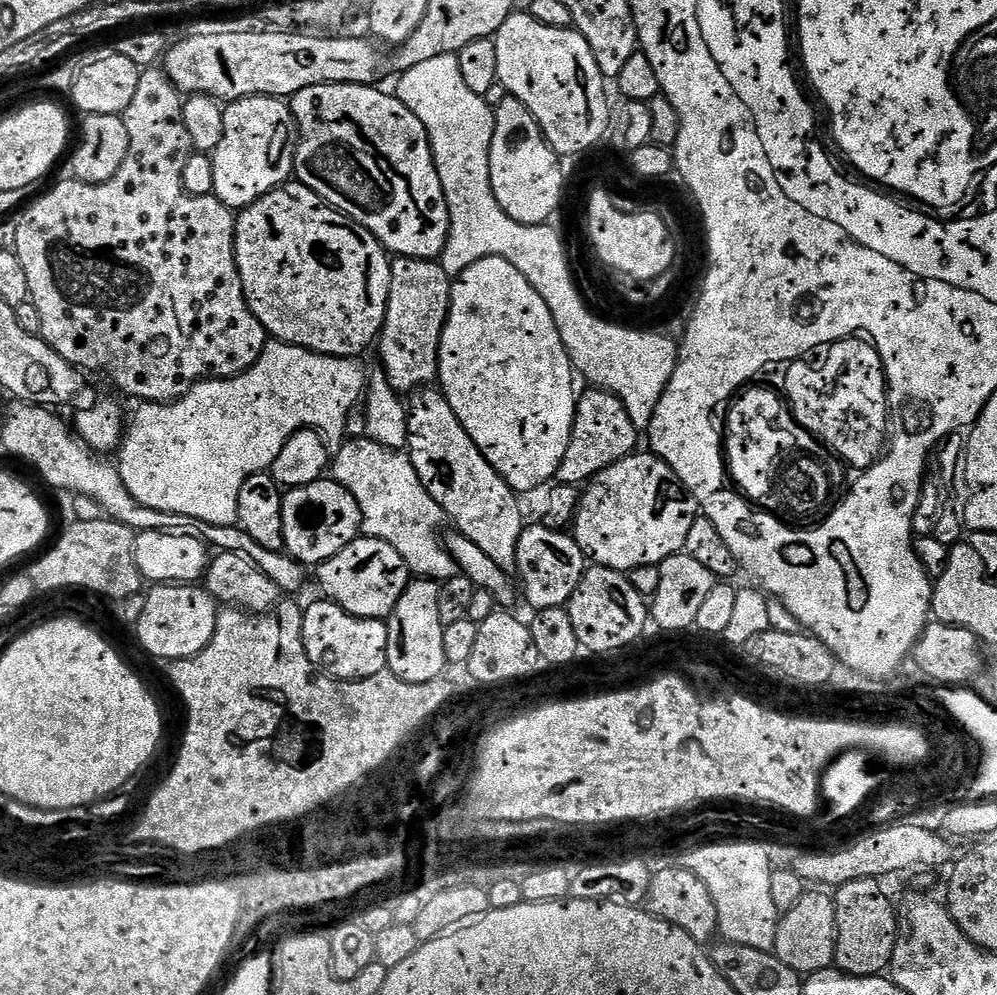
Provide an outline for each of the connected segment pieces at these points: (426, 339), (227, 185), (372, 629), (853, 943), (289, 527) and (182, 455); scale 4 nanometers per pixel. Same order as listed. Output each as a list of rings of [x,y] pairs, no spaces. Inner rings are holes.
[[[397,256],[392,260],[392,273],[390,274],[390,298],[386,306],[386,318],[384,329],[378,337],[378,349],[380,348],[380,360],[385,374],[388,376],[389,384],[399,394],[411,394],[425,386],[431,385],[437,379],[440,370],[440,339],[444,333],[444,327],[448,321],[448,309],[452,307],[452,281],[453,277],[446,274],[446,270],[436,260],[419,260],[409,256]]]
[[[246,96],[224,108],[222,142],[211,153],[214,166],[214,194],[233,210],[249,208],[255,200],[270,194],[293,179],[296,166],[298,129],[291,107],[274,96]]]
[[[320,598],[317,604],[307,605],[304,608],[302,622],[302,638],[304,649],[310,662],[325,676],[333,676],[335,680],[365,680],[374,674],[385,671],[388,667],[388,625],[383,620],[371,620],[350,614],[342,610],[342,606],[333,604],[327,598]]]
[[[866,879],[860,881],[846,882],[835,889],[834,899],[836,901],[836,959],[835,967],[849,976],[879,976],[891,965],[892,955],[896,949],[898,939],[898,928],[896,932],[896,912],[892,909],[892,900],[884,893],[883,883],[879,879]]]
[[[332,478],[319,480],[310,486],[289,488],[284,492],[282,526],[288,555],[305,566],[319,566],[361,535],[358,502]]]
[[[272,338],[262,350],[258,362],[254,362],[254,366],[250,366],[250,370],[246,370],[242,374],[231,376],[228,380],[202,380],[193,386],[182,399],[175,400],[173,404],[141,403],[137,407],[140,409],[133,416],[131,413],[126,424],[124,439],[118,449],[118,457],[120,456],[118,467],[126,490],[130,490],[132,497],[150,510],[178,514],[186,518],[210,522],[214,526],[236,524],[238,521],[238,494],[242,494],[242,482],[246,482],[246,478],[250,478],[254,474],[269,471],[273,462],[278,458],[278,454],[282,454],[282,448],[286,446],[286,442],[297,432],[304,428],[315,428],[334,448],[339,447],[345,441],[346,415],[352,406],[361,401],[361,394],[366,386],[366,372],[360,362],[355,357],[322,355]]]

